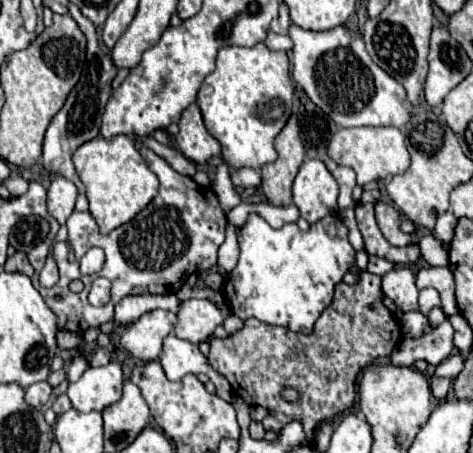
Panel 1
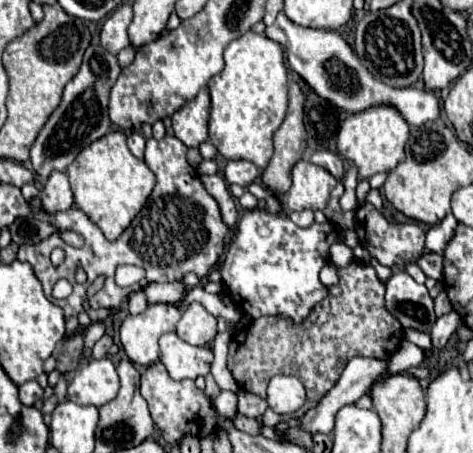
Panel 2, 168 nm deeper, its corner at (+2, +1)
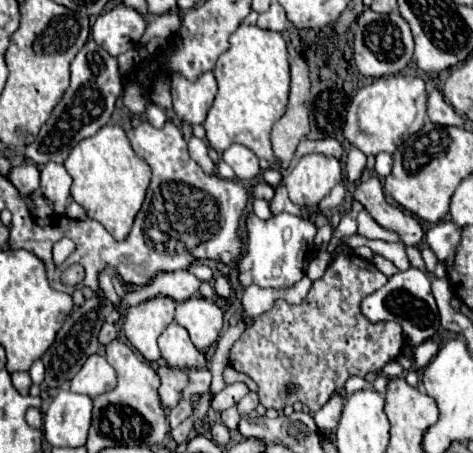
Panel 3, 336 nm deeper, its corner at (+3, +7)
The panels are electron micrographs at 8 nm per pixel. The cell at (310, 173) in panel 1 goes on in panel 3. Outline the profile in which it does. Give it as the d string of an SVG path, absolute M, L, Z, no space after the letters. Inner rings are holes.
M307 154L283 178L293 204L315 208L343 178L341 164L333 156Z

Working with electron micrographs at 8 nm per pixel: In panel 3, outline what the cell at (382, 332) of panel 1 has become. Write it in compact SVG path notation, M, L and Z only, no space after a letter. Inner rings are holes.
M353 252L337 256L299 306L277 300L269 312L255 318L253 326L231 346L229 366L257 382L257 394L265 408L283 410L287 404L301 402L309 412L317 412L343 388L349 376L379 372L401 354L403 332L399 324L367 324L359 312L359 300L385 282L387 276L373 262Z

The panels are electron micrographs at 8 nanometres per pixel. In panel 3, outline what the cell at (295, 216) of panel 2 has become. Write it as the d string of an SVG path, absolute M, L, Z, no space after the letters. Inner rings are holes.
M343 184L336 185L328 196L326 196L318 205L317 209L321 211L330 210L339 206L346 196L347 190Z

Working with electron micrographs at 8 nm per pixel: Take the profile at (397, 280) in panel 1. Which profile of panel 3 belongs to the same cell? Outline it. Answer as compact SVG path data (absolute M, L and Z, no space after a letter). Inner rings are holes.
M417 268L397 272L395 276L391 276L387 280L387 284L383 288L365 296L361 300L361 314L373 324L395 320L397 324L401 324L401 328L405 332L405 338L411 346L419 346L421 342L433 338L437 334L439 326L441 326L437 304L435 304L435 298L431 294L429 278L425 276L425 272L421 272Z

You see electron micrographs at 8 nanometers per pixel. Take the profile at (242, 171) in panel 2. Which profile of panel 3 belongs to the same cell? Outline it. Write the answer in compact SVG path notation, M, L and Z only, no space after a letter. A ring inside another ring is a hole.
M231 144L223 152L223 160L233 168L233 172L239 180L251 180L251 178L259 176L259 172L261 172L257 156L241 144Z

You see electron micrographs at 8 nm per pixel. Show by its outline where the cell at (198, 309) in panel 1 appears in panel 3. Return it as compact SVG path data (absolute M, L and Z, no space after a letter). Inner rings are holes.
M191 296L189 300L177 304L175 322L189 332L195 348L205 352L219 338L223 326L223 312L213 300Z

